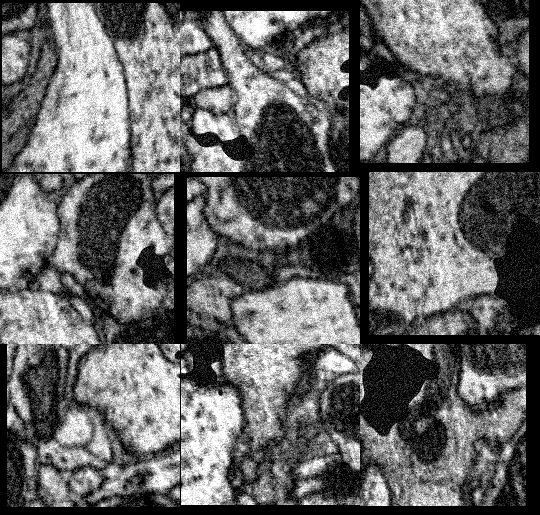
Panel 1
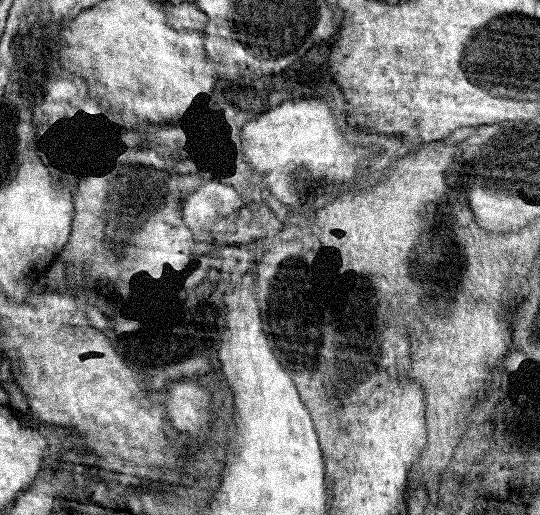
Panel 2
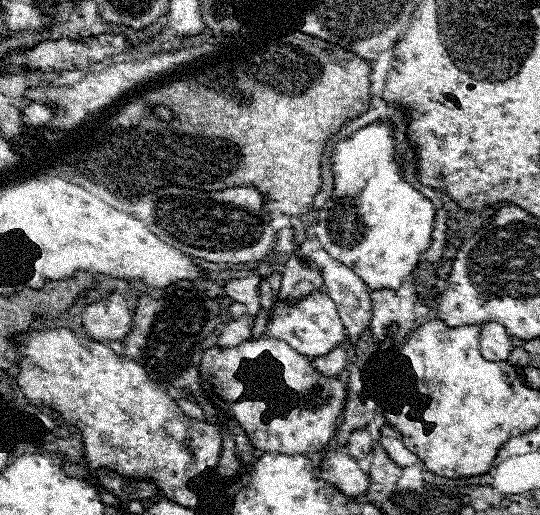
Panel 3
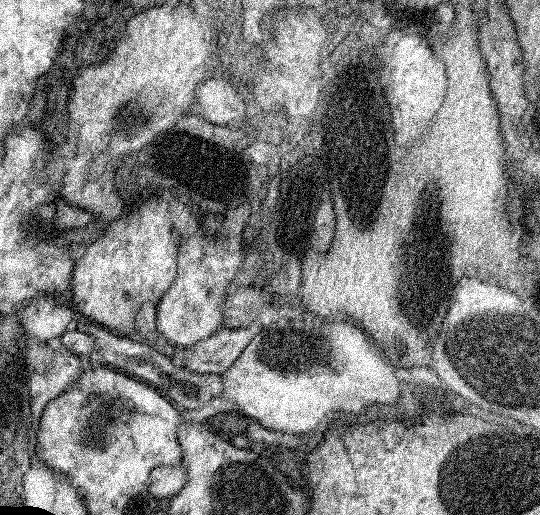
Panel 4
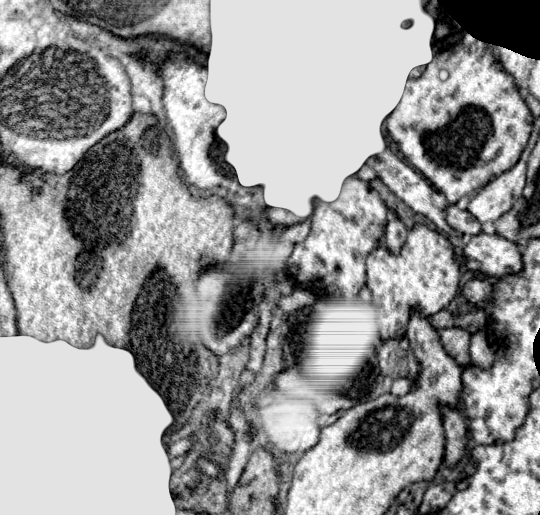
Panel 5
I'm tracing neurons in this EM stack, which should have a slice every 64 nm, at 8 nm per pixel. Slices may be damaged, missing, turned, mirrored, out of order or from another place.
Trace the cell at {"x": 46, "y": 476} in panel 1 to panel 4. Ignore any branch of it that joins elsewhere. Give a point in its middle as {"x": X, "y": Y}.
{"x": 46, "y": 319}

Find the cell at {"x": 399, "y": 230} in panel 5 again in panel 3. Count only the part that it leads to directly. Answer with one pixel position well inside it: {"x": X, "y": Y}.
{"x": 330, "y": 363}

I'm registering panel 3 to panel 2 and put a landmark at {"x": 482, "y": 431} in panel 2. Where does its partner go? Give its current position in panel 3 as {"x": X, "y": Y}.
{"x": 116, "y": 47}

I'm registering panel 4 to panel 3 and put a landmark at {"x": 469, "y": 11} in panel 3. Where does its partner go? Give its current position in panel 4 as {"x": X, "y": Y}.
{"x": 506, "y": 464}

